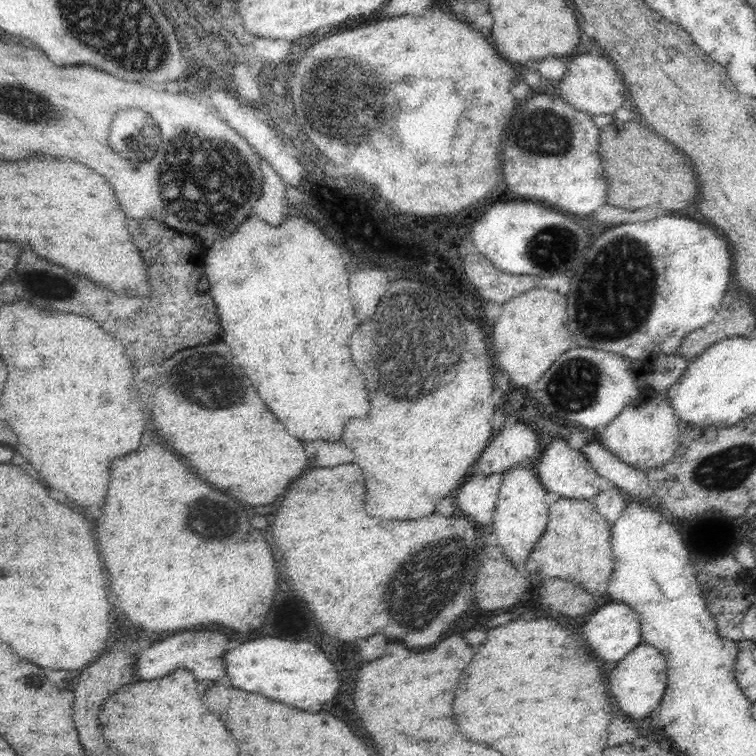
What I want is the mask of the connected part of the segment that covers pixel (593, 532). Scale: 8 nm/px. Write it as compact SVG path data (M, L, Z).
M560 497L549 506L548 526L532 550L530 560L546 578L564 578L580 584L594 594L598 586L612 576L614 555L611 547L612 527L598 514L590 500Z

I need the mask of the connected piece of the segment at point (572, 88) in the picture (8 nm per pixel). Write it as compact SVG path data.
M580 54L574 56L567 62L567 71L562 80L556 83L556 90L560 92L558 96L566 104L573 106L576 110L591 115L612 115L618 108L628 104L627 88L616 67L606 57L598 58L592 54Z

